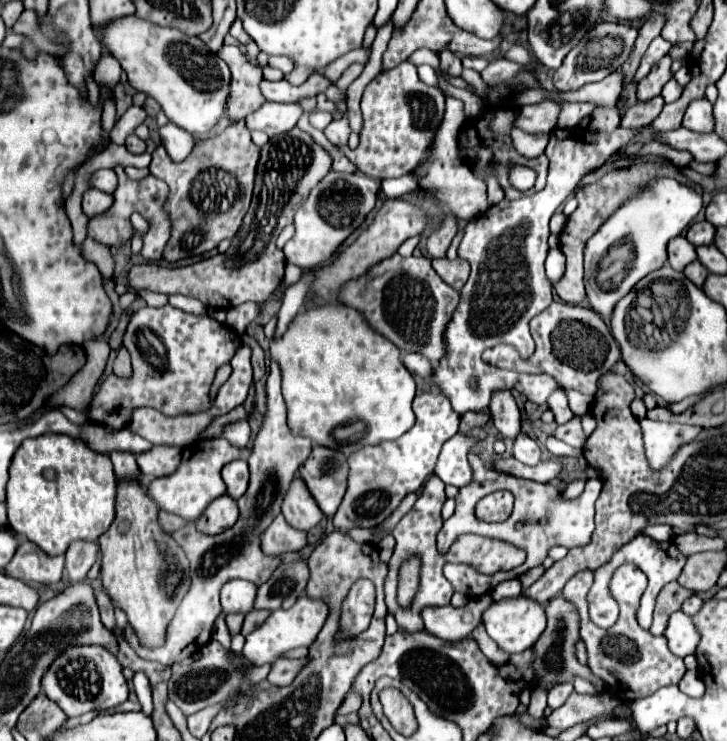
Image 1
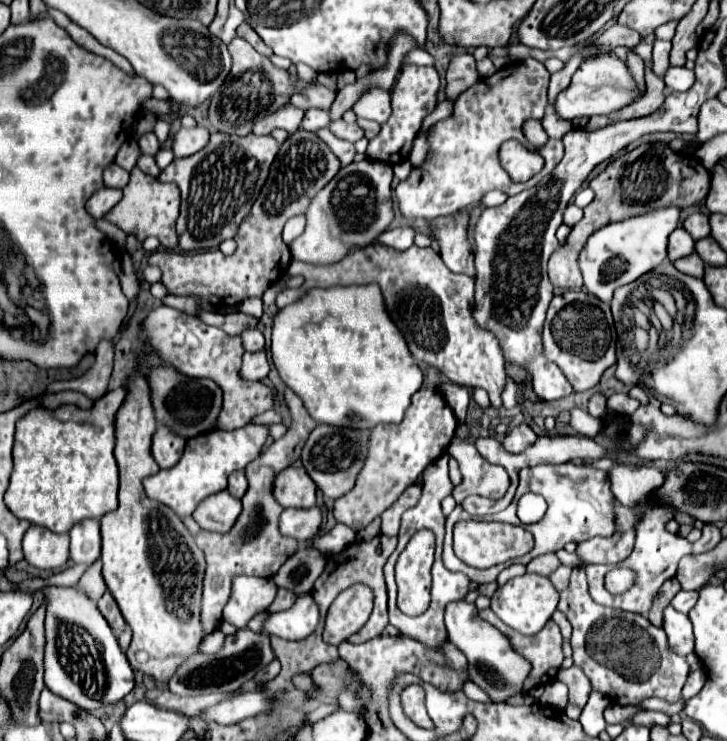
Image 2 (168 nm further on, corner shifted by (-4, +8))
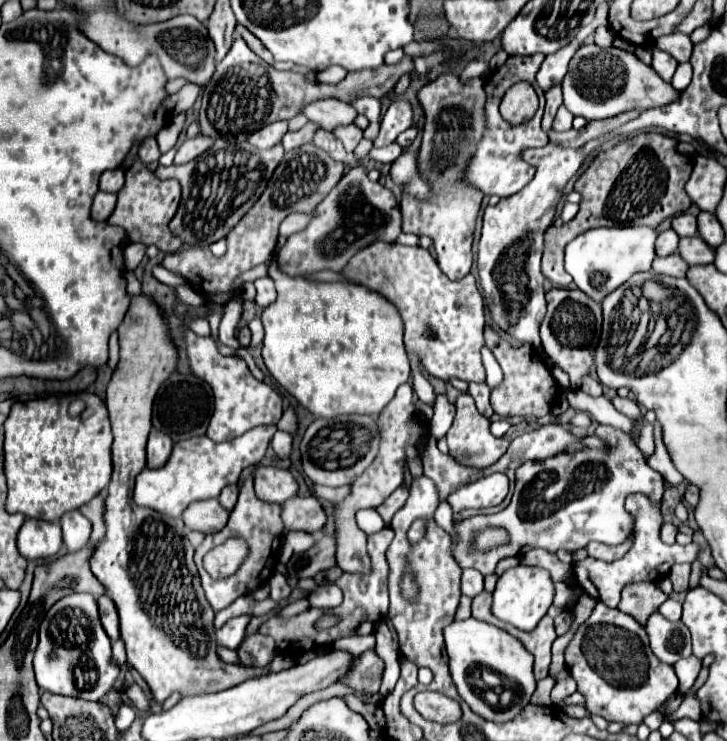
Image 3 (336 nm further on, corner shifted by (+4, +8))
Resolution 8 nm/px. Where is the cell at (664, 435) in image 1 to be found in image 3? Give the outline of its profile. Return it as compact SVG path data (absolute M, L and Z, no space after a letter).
M632 493L626 497L626 511L634 517L634 527L632 527L632 547L630 551L612 563L598 561L594 557L586 557L584 561L574 563L574 575L582 575L582 587L590 595L590 583L594 585L598 599L608 605L608 607L618 607L620 603L620 593L626 583L640 583L640 581L660 581L662 577L668 575L668 569L674 563L692 563L698 559L700 545L690 543L690 545L666 545L660 539L660 525L662 525L662 509L658 503L652 499L646 499L642 493Z

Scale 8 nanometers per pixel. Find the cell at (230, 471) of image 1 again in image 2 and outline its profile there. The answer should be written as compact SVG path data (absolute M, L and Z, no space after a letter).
M236 471L234 475L230 475L230 479L228 479L228 493L232 497L242 499L242 495L246 493L246 489L248 489L248 481L244 477L244 471L240 471L240 473Z

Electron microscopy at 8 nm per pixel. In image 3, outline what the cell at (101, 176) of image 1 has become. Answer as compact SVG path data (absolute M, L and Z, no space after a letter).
M112 169L112 171L104 171L100 175L100 191L108 191L108 193L118 193L124 185L124 171L122 169Z

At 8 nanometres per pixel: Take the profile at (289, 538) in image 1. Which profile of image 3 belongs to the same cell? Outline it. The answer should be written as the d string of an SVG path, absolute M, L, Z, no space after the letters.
M292 497L282 505L284 533L306 531L316 533L326 523L326 513L316 497Z

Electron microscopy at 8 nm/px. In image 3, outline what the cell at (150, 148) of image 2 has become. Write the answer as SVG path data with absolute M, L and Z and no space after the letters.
M146 137L146 139L140 143L138 155L140 155L142 163L152 163L152 161L158 161L158 157L160 157L160 151L158 151L156 139L154 139L154 137Z

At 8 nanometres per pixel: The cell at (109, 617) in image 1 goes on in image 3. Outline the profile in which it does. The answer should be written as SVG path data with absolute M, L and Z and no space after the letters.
M102 595L98 597L98 609L100 609L100 619L108 637L116 641L120 637L120 629L118 629L118 613L116 613L114 601L108 595Z

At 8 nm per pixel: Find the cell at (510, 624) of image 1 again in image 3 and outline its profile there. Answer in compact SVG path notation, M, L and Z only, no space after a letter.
M518 565L514 569L508 569L498 579L498 585L494 589L492 613L500 621L506 621L522 631L532 631L538 625L538 621L546 615L548 607L552 605L552 597L554 597L554 585L552 585L552 579L546 569Z

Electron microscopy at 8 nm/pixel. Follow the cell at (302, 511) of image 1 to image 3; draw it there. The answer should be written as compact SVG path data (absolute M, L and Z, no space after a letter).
M258 467L254 471L254 491L258 499L266 503L282 505L286 499L298 493L298 483L288 469L280 467Z

